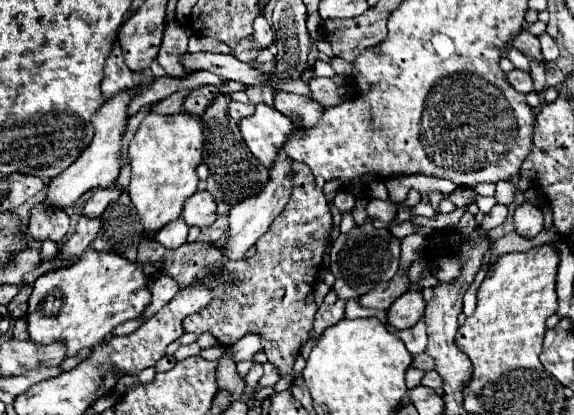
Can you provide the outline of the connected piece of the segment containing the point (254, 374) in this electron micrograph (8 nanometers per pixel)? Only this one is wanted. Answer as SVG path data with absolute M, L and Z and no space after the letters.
M253 363L253 367L249 369L249 377L245 377L245 381L247 381L247 389L245 389L243 397L249 397L251 389L255 389L255 381L259 381L261 375L263 375L263 367L261 367L261 363Z

